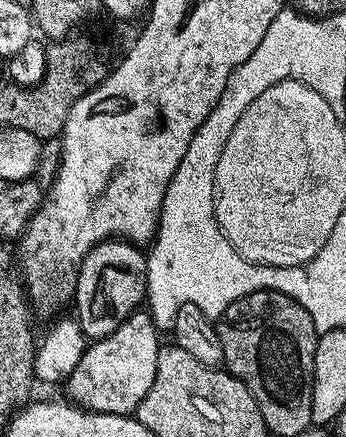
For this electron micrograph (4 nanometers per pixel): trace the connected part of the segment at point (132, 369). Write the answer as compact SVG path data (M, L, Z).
M138 310L128 316L111 334L102 340L92 341L86 347L79 366L69 375L68 399L91 412L128 416L136 413L137 408L147 398L151 382L155 382L155 366L159 358L162 341L157 341L159 329L148 311Z

